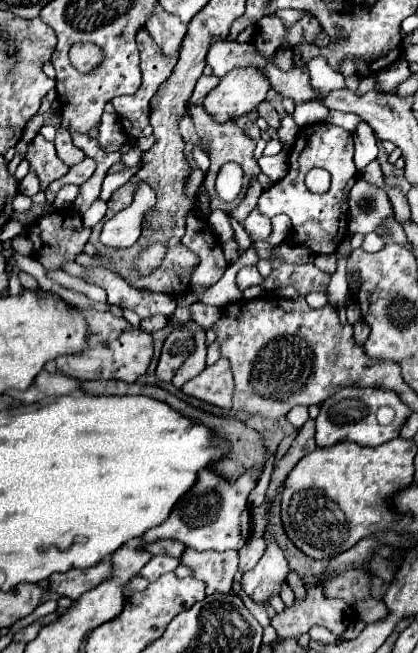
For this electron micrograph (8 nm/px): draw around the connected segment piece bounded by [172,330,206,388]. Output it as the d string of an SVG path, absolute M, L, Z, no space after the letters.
M200 330L196 334L196 350L194 354L180 366L180 370L176 372L176 378L172 380L172 384L176 388L182 388L182 384L194 376L198 376L206 366L204 366L204 360L206 360L206 333Z

